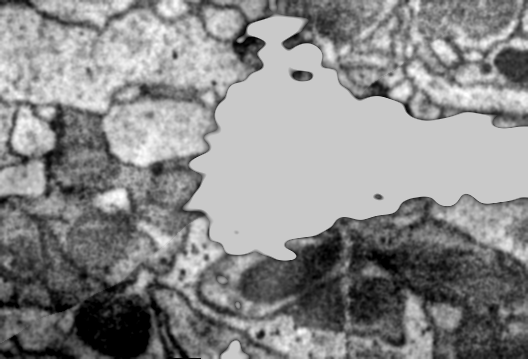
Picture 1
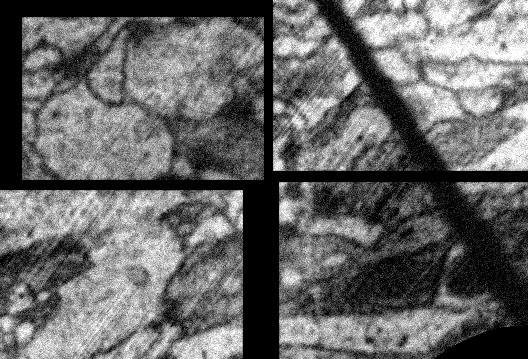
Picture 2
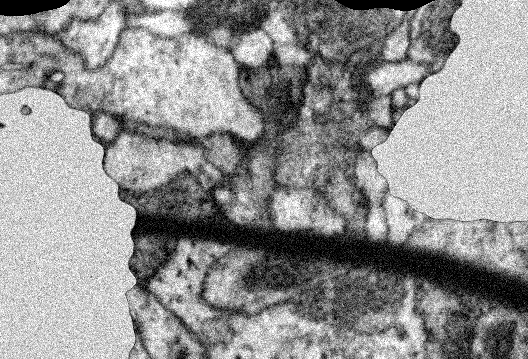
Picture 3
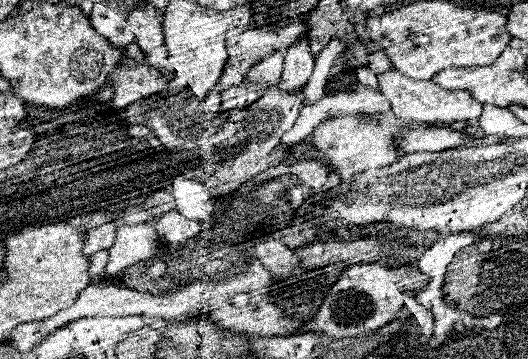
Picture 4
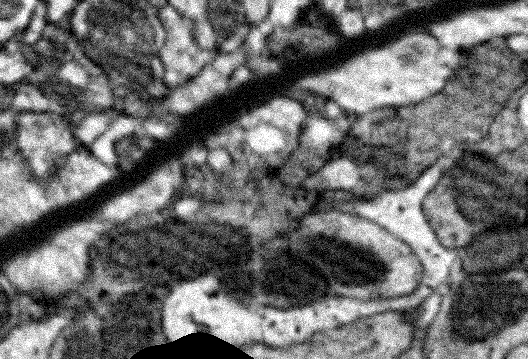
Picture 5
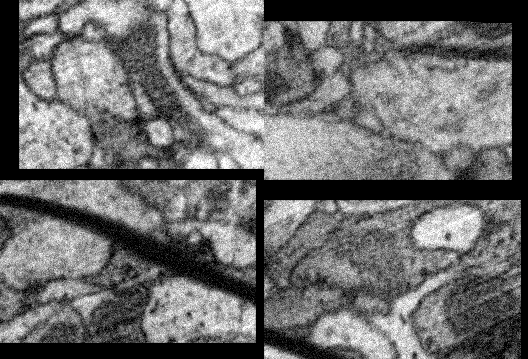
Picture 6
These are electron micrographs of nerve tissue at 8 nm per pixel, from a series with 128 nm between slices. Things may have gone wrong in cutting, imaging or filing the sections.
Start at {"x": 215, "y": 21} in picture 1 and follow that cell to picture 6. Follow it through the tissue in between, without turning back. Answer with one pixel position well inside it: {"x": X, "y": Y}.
{"x": 327, "y": 92}

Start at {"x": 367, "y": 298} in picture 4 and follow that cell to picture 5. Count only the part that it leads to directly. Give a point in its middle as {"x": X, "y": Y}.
{"x": 356, "y": 258}

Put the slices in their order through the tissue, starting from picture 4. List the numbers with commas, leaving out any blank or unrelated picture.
4, 2, 6, 5, 1, 3

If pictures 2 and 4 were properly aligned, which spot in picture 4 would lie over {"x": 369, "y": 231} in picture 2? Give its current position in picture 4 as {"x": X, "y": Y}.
{"x": 256, "y": 241}

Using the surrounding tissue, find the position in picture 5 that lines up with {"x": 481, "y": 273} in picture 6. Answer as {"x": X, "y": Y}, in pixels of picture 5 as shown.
{"x": 493, "y": 150}

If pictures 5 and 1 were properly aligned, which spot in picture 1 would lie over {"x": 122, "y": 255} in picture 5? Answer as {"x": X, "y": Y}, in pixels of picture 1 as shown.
{"x": 475, "y": 277}

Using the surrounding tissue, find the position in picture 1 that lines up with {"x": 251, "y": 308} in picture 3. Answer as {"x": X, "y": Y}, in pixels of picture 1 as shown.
{"x": 271, "y": 306}

